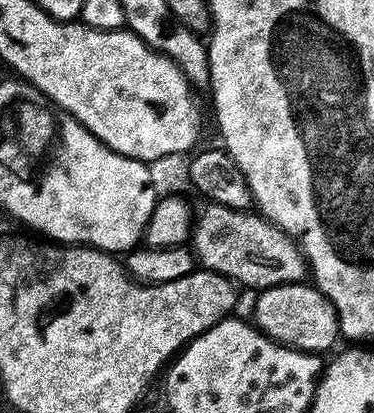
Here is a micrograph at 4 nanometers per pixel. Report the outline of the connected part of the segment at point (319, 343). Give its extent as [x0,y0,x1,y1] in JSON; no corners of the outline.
[254,284,341,354]

